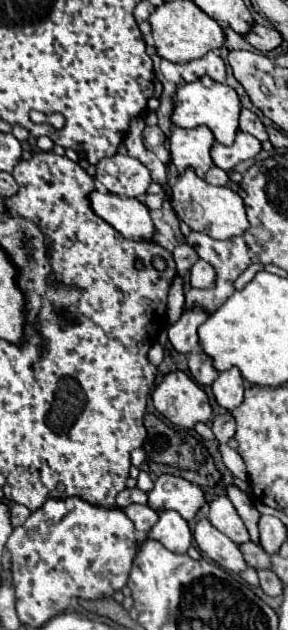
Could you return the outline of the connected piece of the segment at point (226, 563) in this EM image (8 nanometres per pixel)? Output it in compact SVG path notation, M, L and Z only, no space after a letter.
M201 518L197 522L193 538L197 542L197 548L221 568L231 572L241 572L247 568L247 564L243 562L243 554L239 554L239 546L231 542L223 532L219 532L207 518Z

